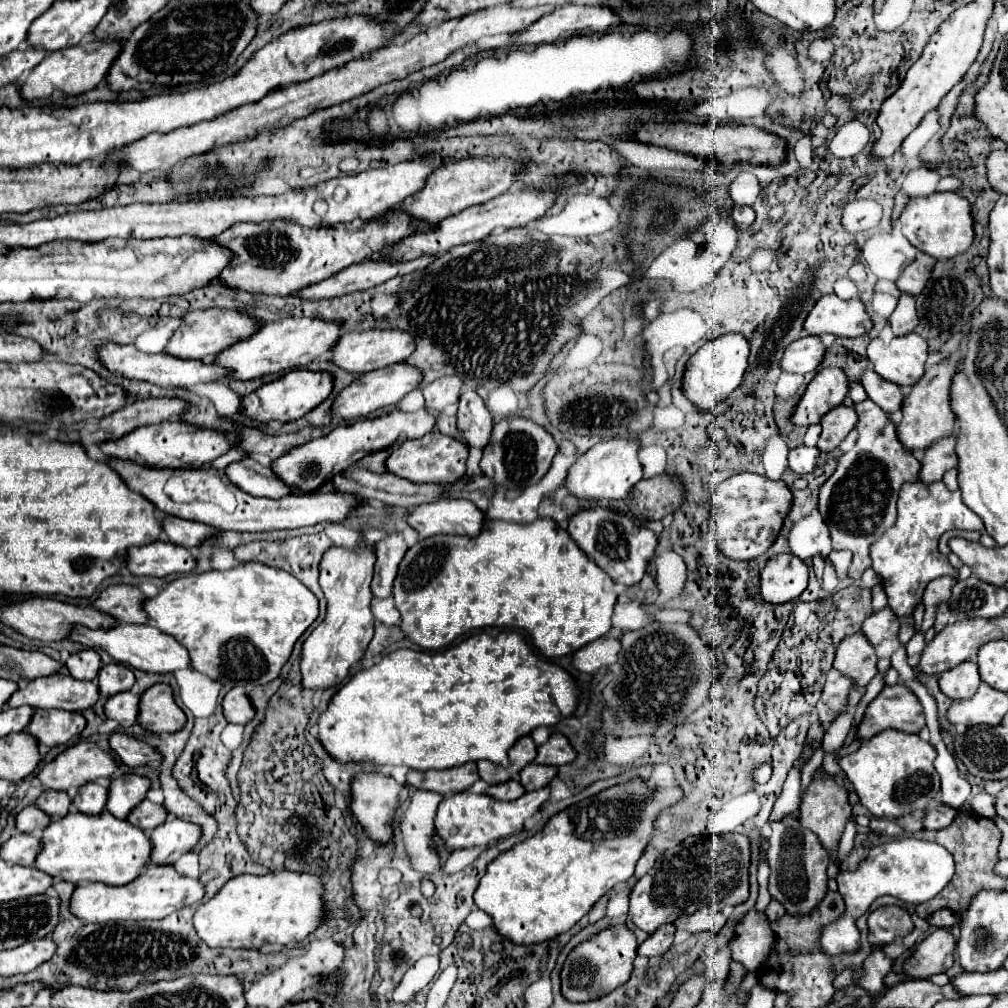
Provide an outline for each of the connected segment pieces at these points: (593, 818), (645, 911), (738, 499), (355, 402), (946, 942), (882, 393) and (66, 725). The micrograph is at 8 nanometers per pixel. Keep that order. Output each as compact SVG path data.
M636 777L628 783L608 787L598 795L570 805L568 809L552 815L536 835L516 843L488 865L486 875L474 893L474 903L492 917L496 931L504 937L510 937L514 943L540 943L568 931L604 893L608 893L616 883L628 881L634 875L634 867L642 857L652 831L656 829L654 825L658 815L666 807L678 803L682 797L684 789L678 783L668 789L658 789Z
M702 833L684 839L680 845L668 849L654 867L634 885L630 893L630 921L654 933L662 923L674 923L680 915L688 915L706 905L724 909L726 905L740 905L748 899L748 867L750 867L750 839L740 833L712 835Z
M756 473L732 475L718 485L712 499L712 537L716 547L728 559L756 559L774 543L790 505L792 493L784 481L772 481Z
M396 363L396 365L388 365L384 369L376 369L372 373L364 373L362 377L358 377L352 385L348 385L334 401L332 407L332 415L336 417L360 417L360 415L368 415L376 409L384 409L384 407L392 407L396 403L400 403L408 393L412 393L414 389L418 389L422 383L422 373L408 363Z
M936 929L916 947L914 955L910 959L906 959L904 973L914 979L928 979L936 973L946 973L954 965L954 961L956 961L956 937L946 929Z
M874 369L864 371L864 375L860 377L860 383L866 389L868 397L876 405L880 405L880 409L884 409L888 415L902 409L902 401L904 401L902 389L896 383L884 381L878 373L874 373Z
M36 709L26 731L34 735L42 747L54 747L68 743L74 735L80 735L84 727L86 727L86 719L82 713Z

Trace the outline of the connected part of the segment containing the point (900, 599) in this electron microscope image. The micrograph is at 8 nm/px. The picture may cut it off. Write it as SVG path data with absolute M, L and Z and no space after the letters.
M922 481L902 485L898 499L898 519L890 529L884 531L878 541L874 541L870 549L872 569L880 575L886 589L888 605L900 619L908 619L914 615L922 593L932 579L944 575L950 575L954 579L958 577L958 569L954 569L948 563L946 555L938 551L938 539L944 535L944 531L950 529L984 530L982 519L964 505L958 489L946 489L944 481L936 481L932 485L924 485Z

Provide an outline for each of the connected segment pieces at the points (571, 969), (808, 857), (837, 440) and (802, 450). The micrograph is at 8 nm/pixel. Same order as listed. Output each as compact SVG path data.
M620 923L620 925L610 925L604 931L592 935L590 939L578 943L566 957L562 971L560 971L560 981L562 981L562 995L568 1001L592 1001L598 997L608 995L616 987L624 985L630 979L632 973L632 961L636 959L636 949L638 949L638 939L634 935L634 927Z
M786 815L778 823L772 823L768 861L772 871L768 891L772 899L784 905L786 913L810 913L826 897L828 893L826 867L830 857L826 849L816 841L816 835L804 829L800 821L792 819L790 815Z
M846 405L834 407L820 421L822 435L820 435L816 447L820 451L826 451L826 453L834 451L846 439L846 435L854 429L856 421L858 421L858 417L856 417L856 411L852 407L846 407Z
M800 445L796 449L790 449L790 455L788 455L788 467L798 473L798 475L804 475L804 473L810 473L818 461L818 455L820 451L816 447L806 447L806 445Z

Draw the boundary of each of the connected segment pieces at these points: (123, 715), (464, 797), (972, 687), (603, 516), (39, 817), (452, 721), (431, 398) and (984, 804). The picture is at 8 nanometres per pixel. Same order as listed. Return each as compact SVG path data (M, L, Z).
M120 691L104 703L108 719L118 721L122 727L132 727L138 719L138 701L140 697L132 691Z
M548 787L530 791L516 801L498 801L486 793L484 795L476 795L476 793L468 793L468 791L454 793L454 795L448 795L440 803L440 809L434 817L436 833L446 841L448 851L472 847L472 845L484 845L490 839L500 839L500 837L506 837L506 835L514 833L516 829L520 829L524 825L524 821L528 817L532 817L546 799L548 799Z
M964 661L954 669L940 673L940 689L952 701L970 699L980 685L978 667L974 661Z
M592 507L576 511L570 517L568 533L576 541L576 545L596 563L600 569L604 569L616 583L622 585L634 585L642 579L648 561L654 555L654 549L658 545L658 535L646 527L636 527L634 521L626 515L622 515L616 509L606 507Z
M36 805L22 809L16 815L16 829L30 835L40 835L50 825L50 817Z
M480 631L470 635L468 639L460 641L458 645L452 645L444 651L436 651L436 653L426 653L426 651L412 651L412 649L398 649L388 653L380 663L372 665L370 669L362 669L358 671L348 683L344 683L344 687L340 687L336 691L336 695L332 697L326 713L322 713L320 721L318 721L318 729L320 729L320 741L324 745L324 749L336 757L338 761L370 761L376 765L408 765L410 769L418 769L418 771L428 771L428 769L450 769L456 765L464 765L468 761L480 761L480 759L488 759L492 763L508 763L508 749L520 739L530 735L536 727L540 725L556 725L558 721L562 721L564 717L574 715L576 707L580 701L580 685L576 683L576 679L562 669L556 663L546 661L546 657L538 655L528 641L524 639L524 635L516 633L516 631Z
M440 377L434 383L426 385L422 389L426 397L426 409L430 409L432 413L440 413L446 405L458 403L462 385L464 383L460 377Z
M988 793L974 795L974 797L970 799L970 805L972 805L972 809L974 809L976 815L984 815L984 817L994 817L994 815L996 815L994 797L988 795Z

